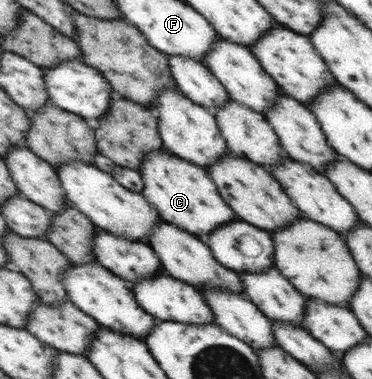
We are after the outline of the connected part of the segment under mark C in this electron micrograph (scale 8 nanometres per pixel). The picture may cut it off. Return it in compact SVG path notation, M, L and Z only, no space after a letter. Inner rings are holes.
M166 149L150 152L145 159L139 171L144 182L141 194L158 210L162 221L203 239L220 225L229 224L232 219L236 219L204 167L184 161Z

